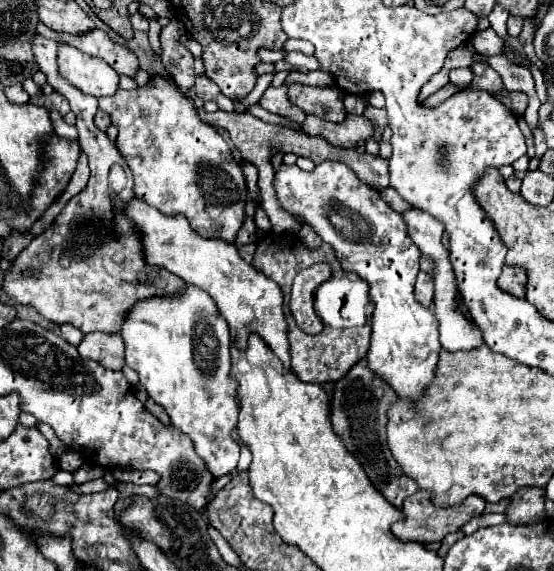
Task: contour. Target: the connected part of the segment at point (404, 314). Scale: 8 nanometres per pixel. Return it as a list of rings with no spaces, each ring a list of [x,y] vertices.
[[[327,160],[311,172],[301,170],[297,164],[281,164],[275,172],[273,186],[281,208],[293,218],[301,218],[323,242],[333,246],[345,272],[367,280],[375,304],[371,346],[367,352],[369,368],[391,384],[397,394],[417,400],[433,378],[441,344],[435,316],[413,298],[421,252],[409,240],[403,216],[385,204],[377,190],[357,180],[353,170],[341,162]]]

